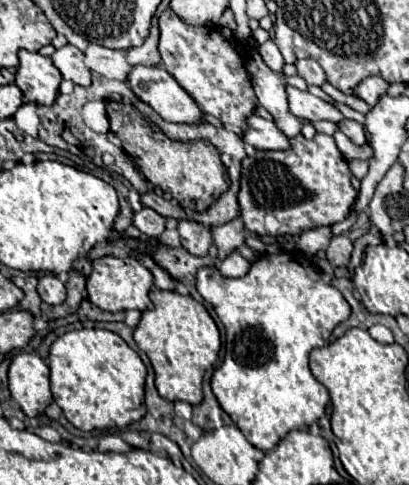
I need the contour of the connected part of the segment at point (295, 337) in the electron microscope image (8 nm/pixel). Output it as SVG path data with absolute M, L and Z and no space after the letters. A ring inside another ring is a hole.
M287 252L261 256L241 278L227 278L219 268L205 266L197 272L197 290L215 308L225 326L225 360L215 370L211 388L219 406L231 416L233 424L241 428L243 436L255 448L269 452L291 430L317 422L325 414L329 392L311 374L309 354L315 348L327 346L333 328L349 318L351 306L343 294L335 286L325 284L307 258L297 258Z

